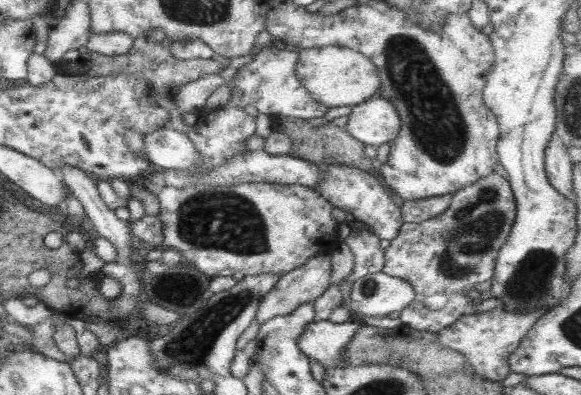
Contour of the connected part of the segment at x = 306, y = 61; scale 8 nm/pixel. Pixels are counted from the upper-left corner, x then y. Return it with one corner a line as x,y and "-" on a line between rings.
324,46
295,52
297,52
297,64
294,73
297,80
315,102
327,109
333,106
352,107
371,99
383,79
379,78
378,70
369,58
344,46

